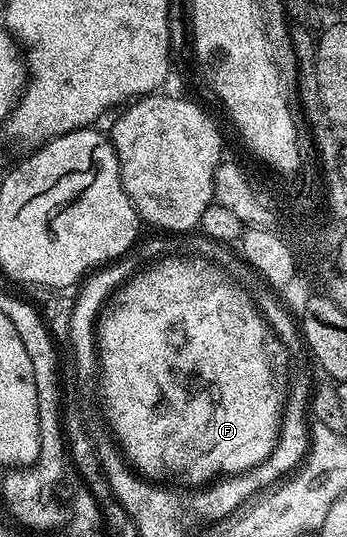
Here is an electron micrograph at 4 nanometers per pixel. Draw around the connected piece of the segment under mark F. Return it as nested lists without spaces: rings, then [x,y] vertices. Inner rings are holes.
[[[167,255],[134,273],[125,284],[114,289],[110,299],[102,306],[96,325],[97,371],[102,374],[101,411],[130,410],[130,434],[140,442],[140,474],[151,482],[169,482],[174,486],[205,486],[215,478],[237,476],[262,464],[272,454],[278,441],[278,431],[264,424],[264,412],[283,414],[290,391],[290,356],[287,345],[262,319],[252,296],[234,283],[225,272],[208,260],[193,256]]]

